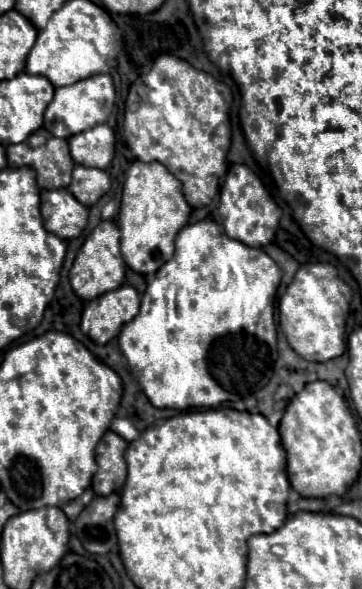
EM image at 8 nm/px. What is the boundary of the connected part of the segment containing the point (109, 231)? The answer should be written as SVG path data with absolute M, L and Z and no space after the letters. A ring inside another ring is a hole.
M102 220L82 244L74 266L70 268L70 284L82 300L94 300L100 294L118 288L124 282L124 260L120 254L120 228L114 220Z

